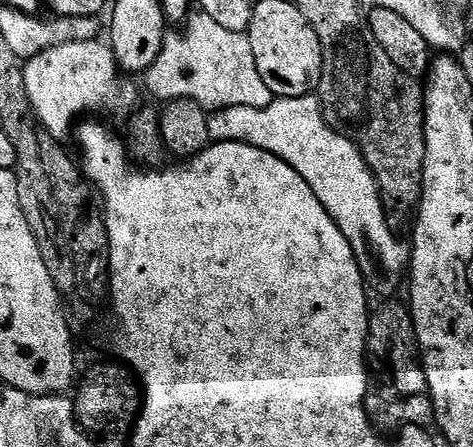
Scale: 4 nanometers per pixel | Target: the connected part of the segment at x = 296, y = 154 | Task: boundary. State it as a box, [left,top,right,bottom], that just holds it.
[208,96,410,274]

